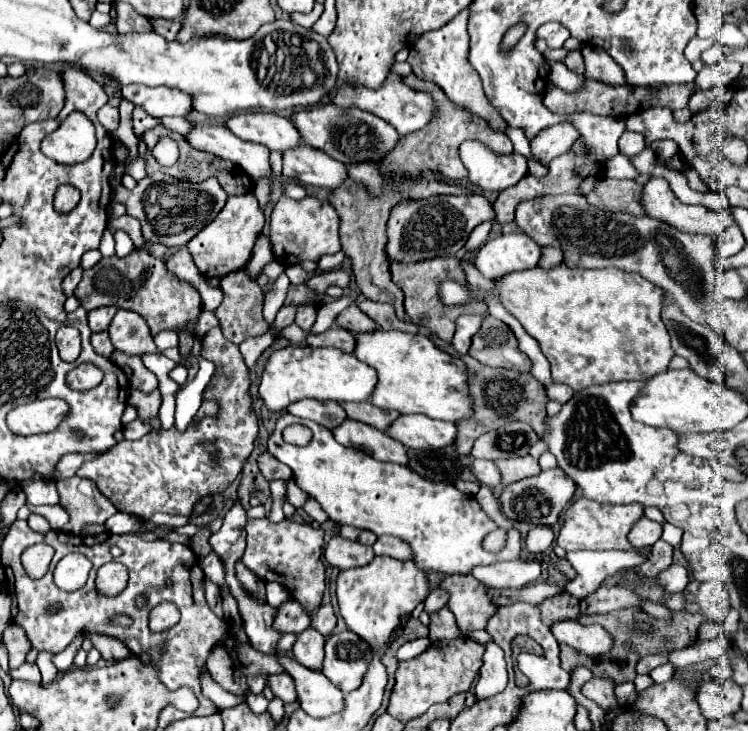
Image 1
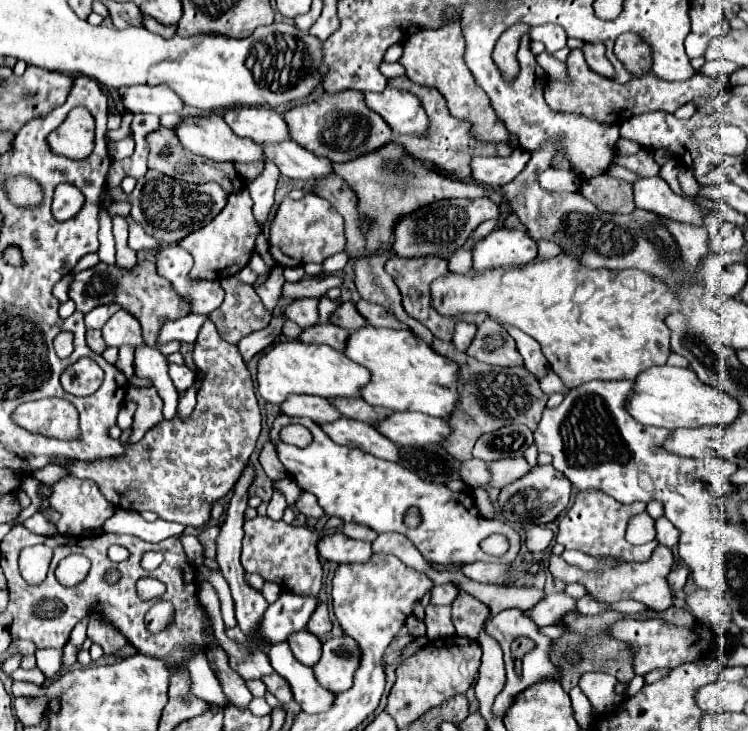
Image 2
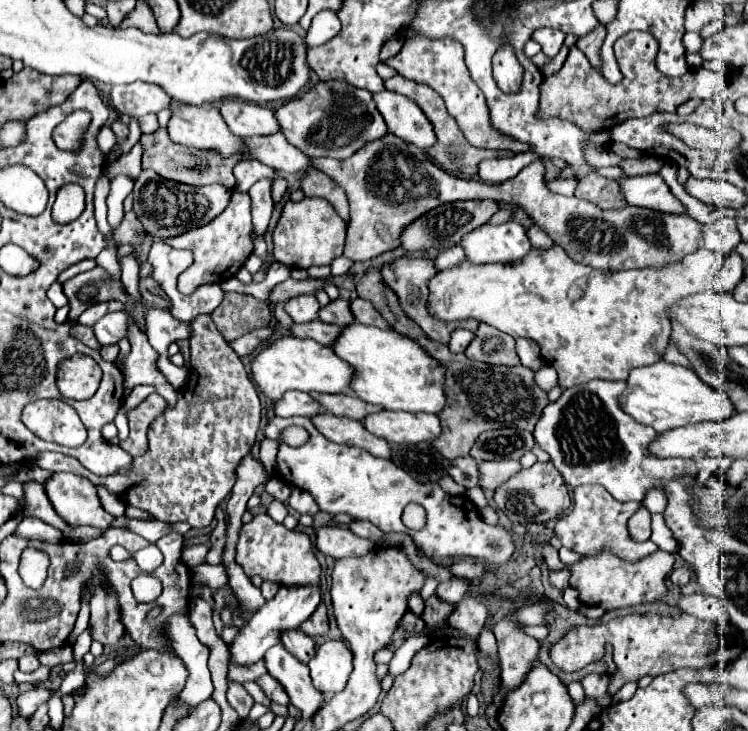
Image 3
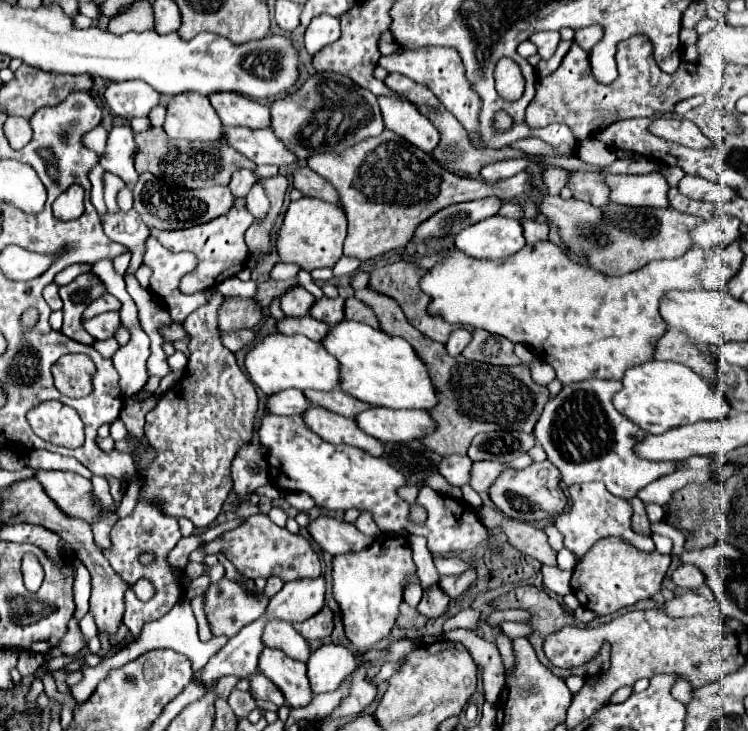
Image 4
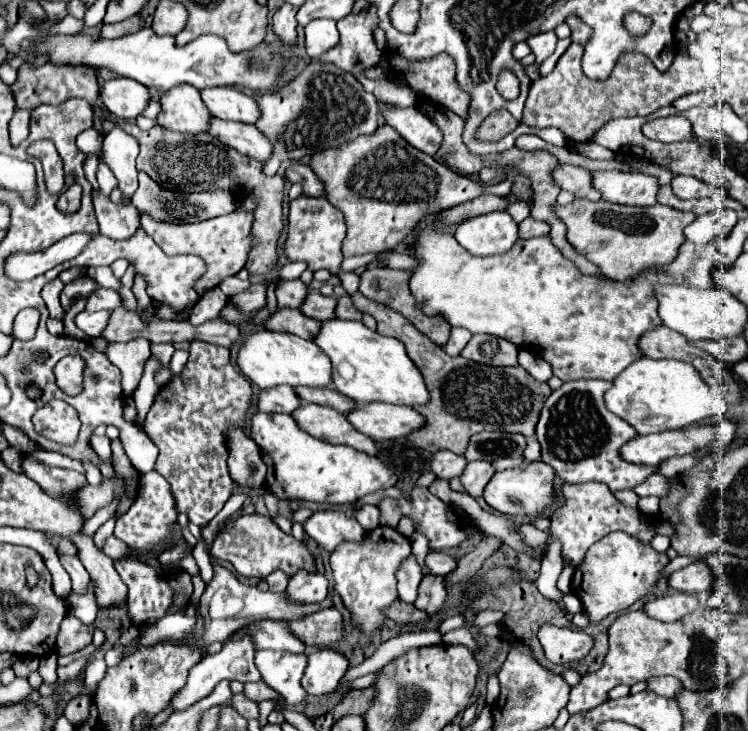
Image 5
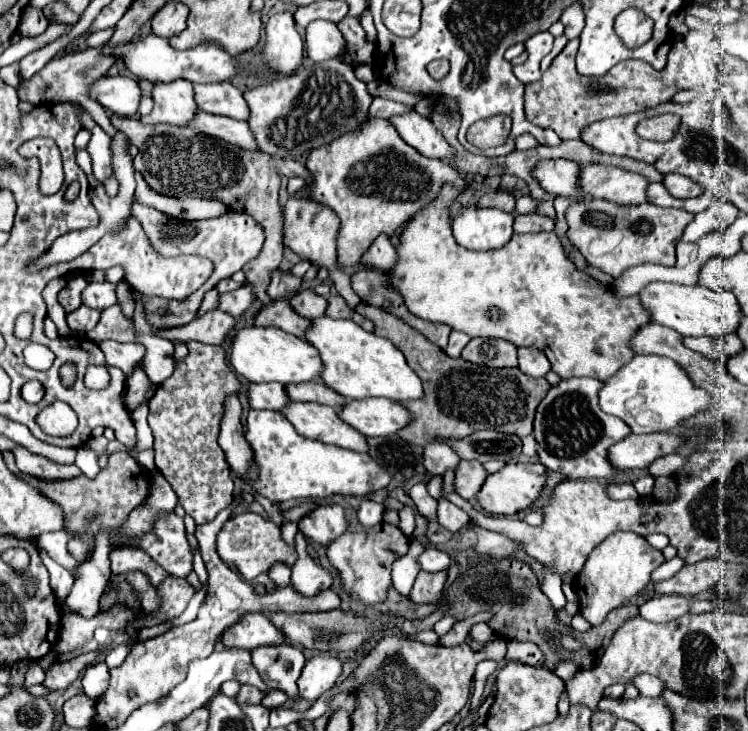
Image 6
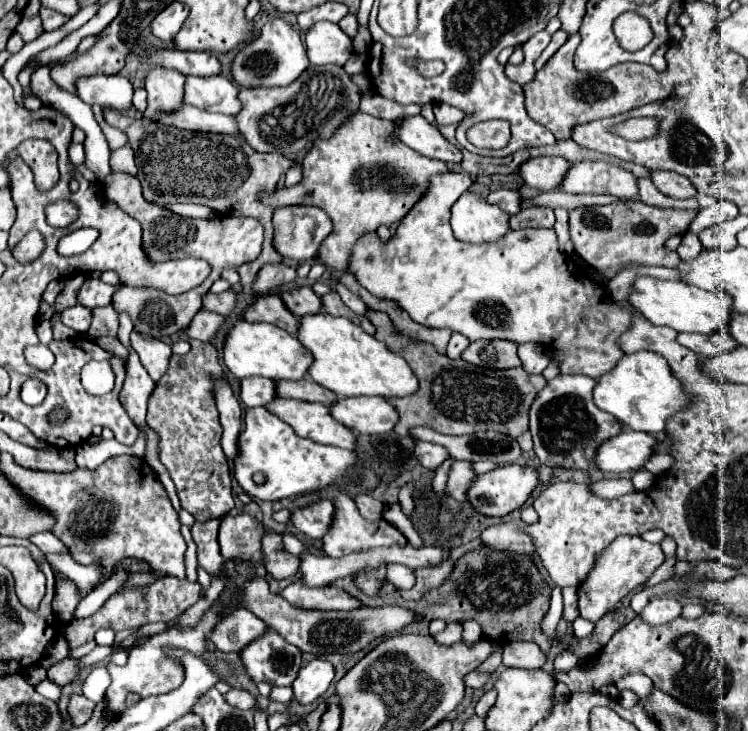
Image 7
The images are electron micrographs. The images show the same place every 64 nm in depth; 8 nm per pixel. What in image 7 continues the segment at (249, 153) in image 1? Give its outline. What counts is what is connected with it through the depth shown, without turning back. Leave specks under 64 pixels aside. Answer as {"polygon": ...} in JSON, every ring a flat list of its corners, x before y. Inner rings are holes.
{"polygon":[[152,68,146,74,144,82,148,102,143,113,145,118,152,118,156,110,174,110,182,102,184,76,180,76,180,72,172,72,168,68]]}

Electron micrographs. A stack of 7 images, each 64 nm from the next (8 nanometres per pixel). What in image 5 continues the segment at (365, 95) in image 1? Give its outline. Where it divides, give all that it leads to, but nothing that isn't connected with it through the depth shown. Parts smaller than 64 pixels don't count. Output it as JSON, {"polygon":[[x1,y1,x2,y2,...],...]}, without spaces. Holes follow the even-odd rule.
{"polygon":[[394,108,384,112,384,122,390,124,408,144,424,154,434,156,442,144,442,132,418,108]]}

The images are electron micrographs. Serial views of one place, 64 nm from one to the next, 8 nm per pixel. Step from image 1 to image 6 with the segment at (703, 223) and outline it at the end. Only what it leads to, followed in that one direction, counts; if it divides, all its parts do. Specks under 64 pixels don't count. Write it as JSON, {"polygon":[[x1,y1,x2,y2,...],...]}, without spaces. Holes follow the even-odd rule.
{"polygon":[[586,164,580,170,580,190,584,194,618,204,646,202,646,184,648,180,644,176,616,166]]}

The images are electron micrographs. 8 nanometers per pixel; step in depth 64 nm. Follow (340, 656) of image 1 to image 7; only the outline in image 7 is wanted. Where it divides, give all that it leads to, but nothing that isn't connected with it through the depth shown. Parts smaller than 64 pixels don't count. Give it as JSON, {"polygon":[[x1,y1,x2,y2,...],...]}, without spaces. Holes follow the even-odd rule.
{"polygon":[[314,658,306,666,300,668,298,678,294,680,294,698,298,704,308,706,314,704,332,684,334,680,334,668,330,662]]}

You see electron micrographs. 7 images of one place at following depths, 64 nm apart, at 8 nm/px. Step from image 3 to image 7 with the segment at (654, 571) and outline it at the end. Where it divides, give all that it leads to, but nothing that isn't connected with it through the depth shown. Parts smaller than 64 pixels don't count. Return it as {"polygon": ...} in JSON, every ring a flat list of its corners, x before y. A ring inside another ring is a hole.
{"polygon":[[618,536,596,560,588,578,578,586,578,610,582,618,598,622,612,606,616,606,624,596,628,596,638,586,654,574,654,570,664,562,664,552,658,544,644,542,640,536]]}

